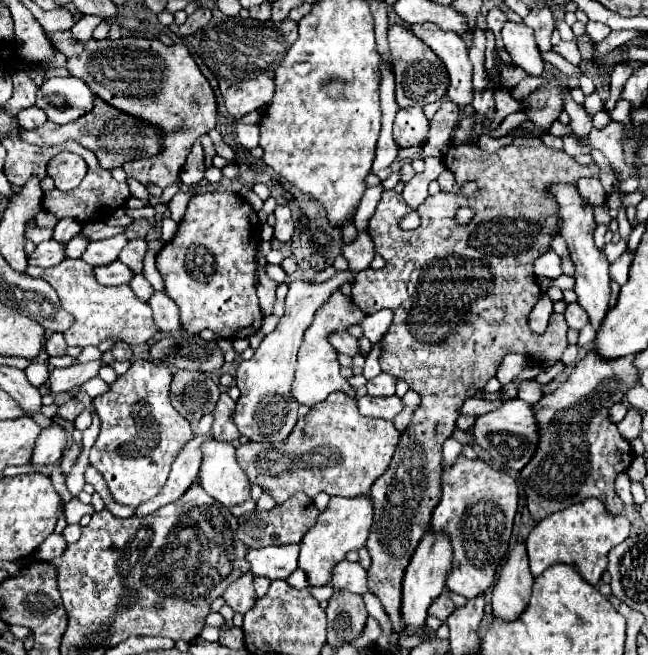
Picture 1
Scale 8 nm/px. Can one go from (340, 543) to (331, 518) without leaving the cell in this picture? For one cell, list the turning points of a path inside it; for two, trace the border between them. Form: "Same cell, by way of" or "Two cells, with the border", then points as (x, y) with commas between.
Same cell, by way of (341, 536)

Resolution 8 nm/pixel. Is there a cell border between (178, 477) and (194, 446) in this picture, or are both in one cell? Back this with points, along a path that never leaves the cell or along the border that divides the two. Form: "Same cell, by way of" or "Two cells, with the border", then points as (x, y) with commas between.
Same cell, by way of (180, 461)

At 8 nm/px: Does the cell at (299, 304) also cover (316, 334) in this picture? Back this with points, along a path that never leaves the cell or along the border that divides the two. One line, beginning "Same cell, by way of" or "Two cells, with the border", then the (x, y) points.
Two cells, with the border (293, 384), (298, 350), (300, 349), (304, 332), (311, 326), (317, 309), (329, 299), (332, 292), (339, 289)

